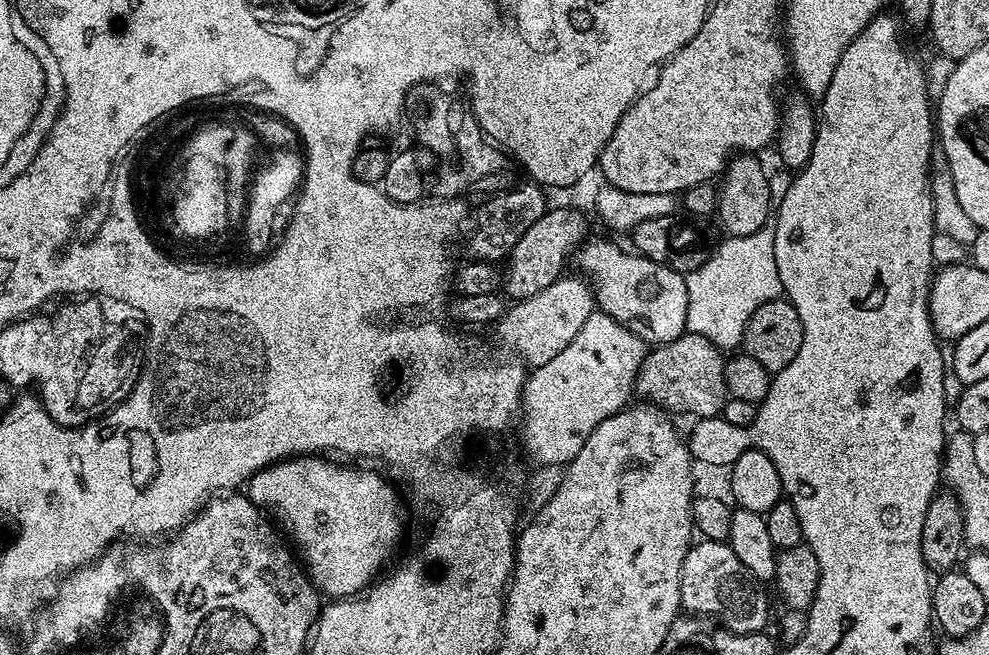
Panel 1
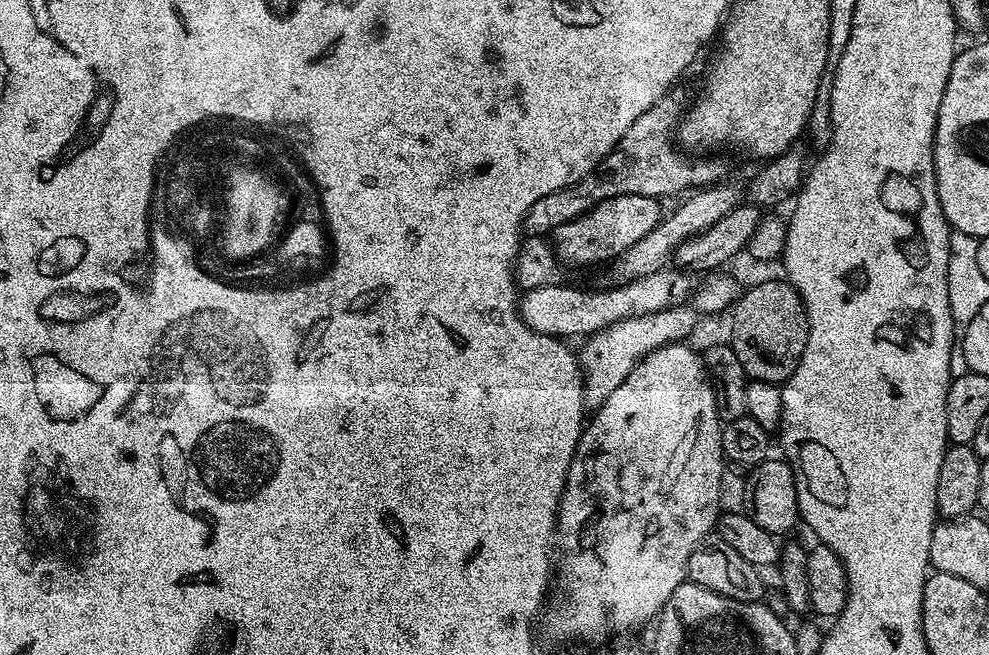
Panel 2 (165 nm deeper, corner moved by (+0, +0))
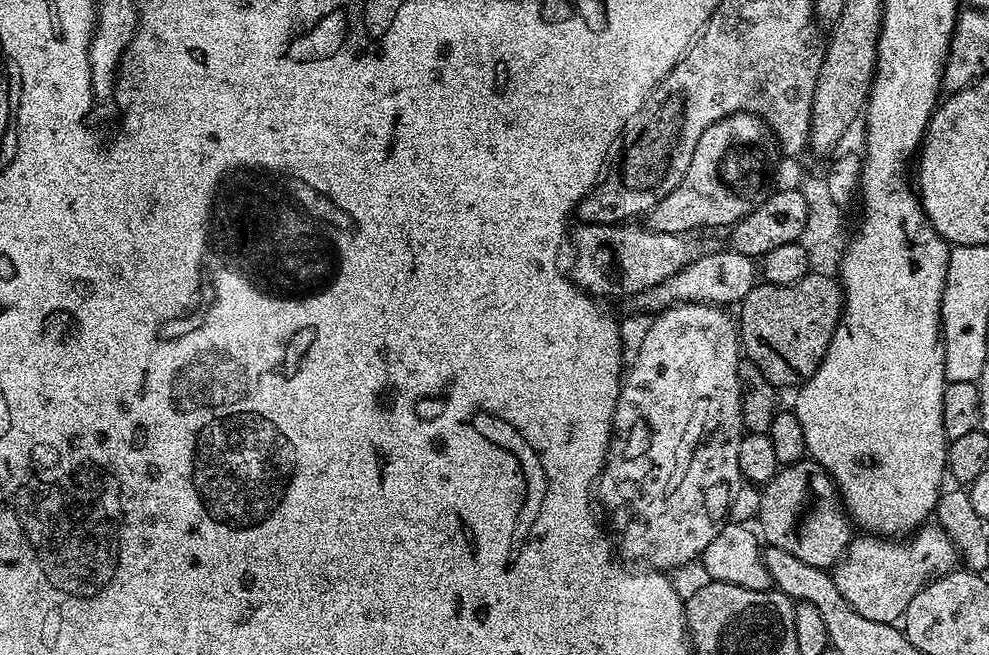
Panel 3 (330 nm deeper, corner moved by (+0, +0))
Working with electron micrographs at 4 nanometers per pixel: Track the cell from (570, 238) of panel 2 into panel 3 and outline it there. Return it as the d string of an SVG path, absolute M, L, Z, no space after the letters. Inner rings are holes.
M736 112L714 122L698 138L686 178L646 213L647 227L662 234L692 234L695 228L737 224L766 195L764 187L770 184L768 147L773 144L772 131L760 117L749 112Z

